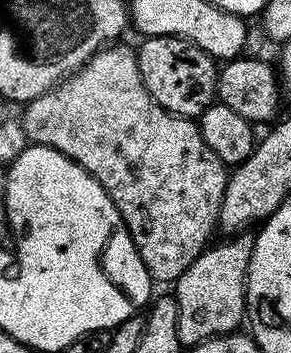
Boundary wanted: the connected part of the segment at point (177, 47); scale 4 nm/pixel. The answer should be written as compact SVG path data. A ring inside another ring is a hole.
M148 37L142 43L143 46L138 46L137 56L145 91L158 105L165 107L165 111L175 114L176 117L198 119L210 105L216 104L217 62L214 57L201 51L201 47L197 47L192 41L180 37Z

